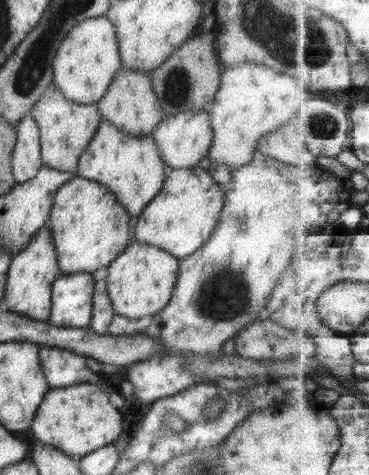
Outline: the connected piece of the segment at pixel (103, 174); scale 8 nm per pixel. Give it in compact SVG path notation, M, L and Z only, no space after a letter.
M102 116L94 137L79 155L76 174L108 186L132 218L141 215L145 206L159 194L167 170L152 135L128 135Z

